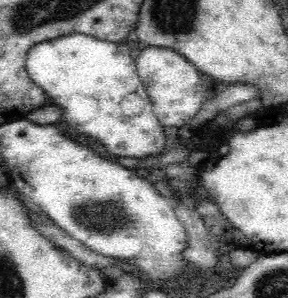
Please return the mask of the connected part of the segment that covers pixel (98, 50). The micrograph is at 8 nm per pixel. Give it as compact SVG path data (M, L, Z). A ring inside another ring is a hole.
M71 34L50 41L38 42L29 51L25 70L31 82L47 94L48 102L62 110L62 120L78 132L94 134L94 142L100 142L114 156L146 158L162 152L166 140L163 126L153 114L148 93L138 77L130 48L124 44L96 40L86 34ZM128 94L138 94L145 108L138 116L126 116L120 102Z

